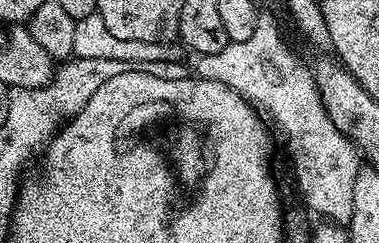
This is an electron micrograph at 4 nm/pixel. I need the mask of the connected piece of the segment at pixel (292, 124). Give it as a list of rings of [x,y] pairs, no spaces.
[[[266,18],[259,19],[252,38],[244,42],[231,42],[218,52],[198,56],[197,75],[235,88],[251,104],[257,106],[271,121],[278,123],[280,131],[290,143],[290,156],[294,159],[294,176],[298,179],[301,203],[310,206],[314,200],[313,215],[325,221],[349,225],[352,218],[352,186],[360,171],[360,153],[328,118],[314,81],[313,71],[306,68],[290,53],[282,41],[282,32]]]

